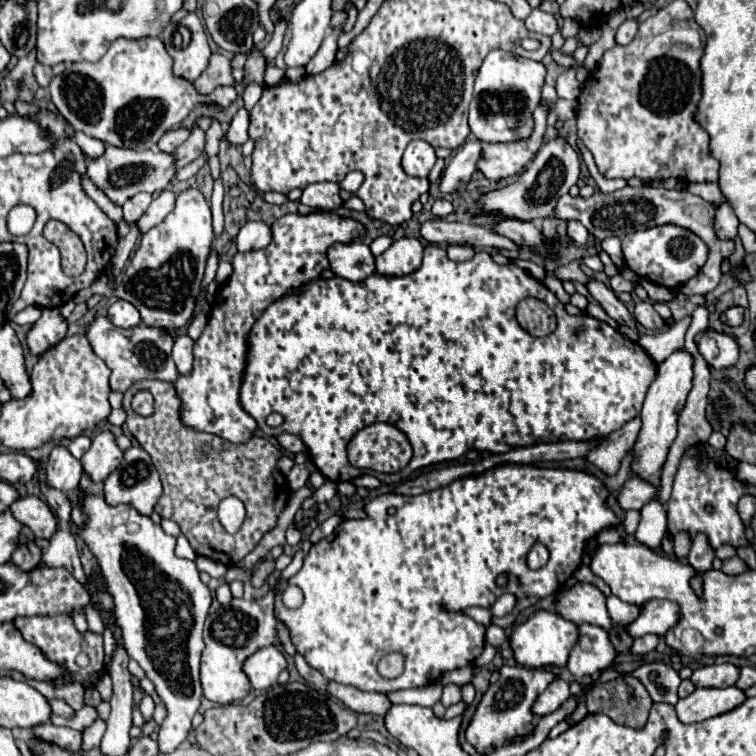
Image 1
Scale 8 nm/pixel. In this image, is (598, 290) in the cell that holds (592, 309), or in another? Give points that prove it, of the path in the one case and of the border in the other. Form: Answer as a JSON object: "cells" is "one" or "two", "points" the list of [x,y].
{"cells":"two","points":[[596,301],[620,325]]}

